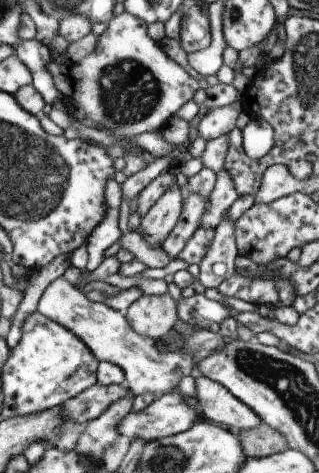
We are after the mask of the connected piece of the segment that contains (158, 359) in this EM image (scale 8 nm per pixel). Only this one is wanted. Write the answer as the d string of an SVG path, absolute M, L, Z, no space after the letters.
M63 275L53 279L43 289L36 311L71 331L90 350L95 360L117 365L124 375L120 386L134 396L151 393L154 398L158 398L170 394L177 389L180 379L189 375L194 366L193 359L179 351L159 353L156 345L153 345L155 341L149 340L149 337L139 337L129 329L123 312L114 311L103 303L89 301Z

